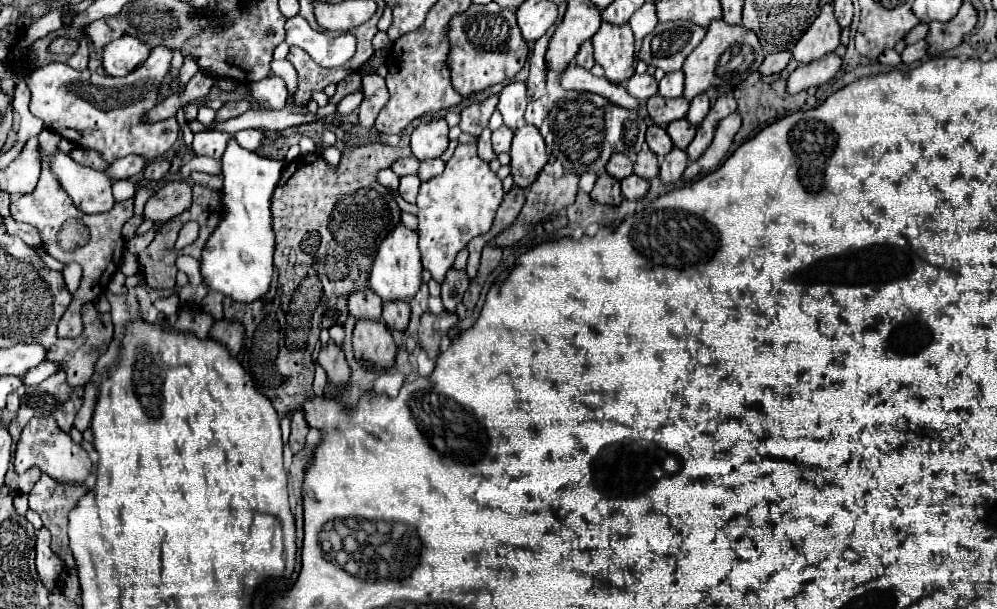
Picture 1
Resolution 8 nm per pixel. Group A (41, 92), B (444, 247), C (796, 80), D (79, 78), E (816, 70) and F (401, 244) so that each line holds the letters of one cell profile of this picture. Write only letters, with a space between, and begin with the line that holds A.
A D
B
C E
F

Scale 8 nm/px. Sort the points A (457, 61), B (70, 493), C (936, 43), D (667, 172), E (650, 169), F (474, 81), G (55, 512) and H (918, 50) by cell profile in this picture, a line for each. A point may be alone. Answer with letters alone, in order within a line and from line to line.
A F
B G
C
D
E
H

